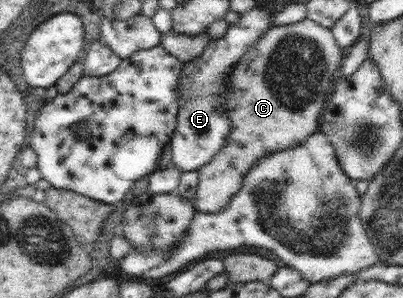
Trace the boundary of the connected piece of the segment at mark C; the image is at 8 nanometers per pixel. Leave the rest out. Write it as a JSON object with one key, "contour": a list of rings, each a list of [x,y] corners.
{"contour":[[[308,17],[294,24],[272,25],[258,42],[248,47],[242,59],[234,65],[232,76],[226,81],[222,110],[230,114],[232,122],[228,139],[210,162],[197,171],[199,184],[194,204],[198,212],[215,214],[230,205],[230,200],[240,189],[242,180],[260,158],[270,152],[285,150],[286,147],[294,149],[318,131],[322,109],[326,108],[333,89],[334,72],[339,70],[344,57],[345,52],[336,42],[331,29]]]}

